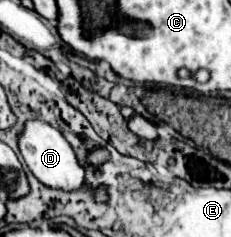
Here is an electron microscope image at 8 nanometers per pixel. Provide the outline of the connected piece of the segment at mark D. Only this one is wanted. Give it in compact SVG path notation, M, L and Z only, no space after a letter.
M42 120L26 122L26 128L24 128L22 136L20 136L20 152L22 152L28 168L32 170L32 174L44 186L64 190L64 192L76 192L76 190L84 188L84 184L86 184L86 168L84 168L84 164L78 162L76 152L72 150L68 140L60 134L60 130L56 130L48 122L42 122Z

